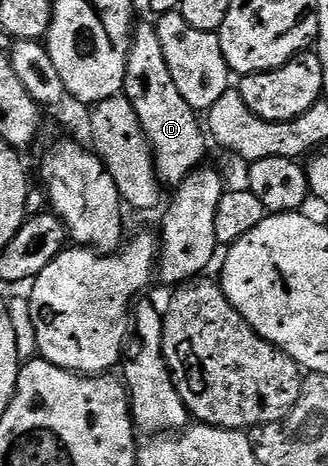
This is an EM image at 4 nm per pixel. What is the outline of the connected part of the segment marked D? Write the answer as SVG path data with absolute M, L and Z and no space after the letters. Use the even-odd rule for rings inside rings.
M154 22L142 23L134 28L131 37L123 91L141 121L141 129L155 156L156 175L164 184L178 185L204 162L209 139L200 116L177 93L173 77L169 77L169 65L165 65L165 53L161 53L161 39L157 37Z

